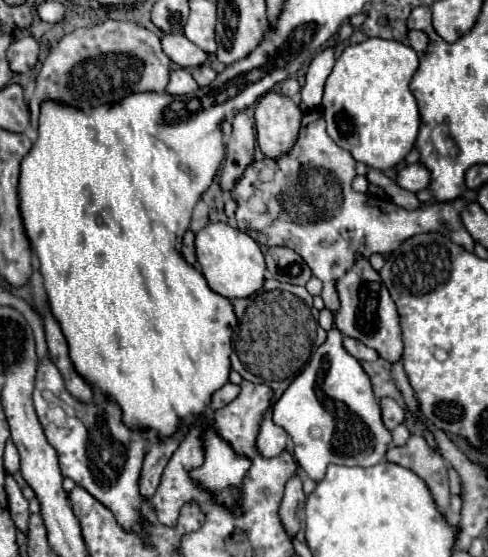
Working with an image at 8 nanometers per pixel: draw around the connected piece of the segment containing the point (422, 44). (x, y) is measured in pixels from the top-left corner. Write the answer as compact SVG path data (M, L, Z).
M409 31L409 43L419 55L427 53L429 49L429 37L423 31Z

